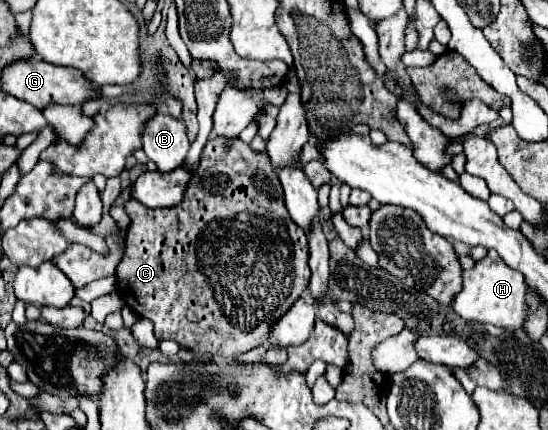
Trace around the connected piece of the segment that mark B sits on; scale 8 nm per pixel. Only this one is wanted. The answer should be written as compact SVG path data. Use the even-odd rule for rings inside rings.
M169 114L151 116L143 126L141 142L149 160L153 160L163 174L181 166L189 150L185 124Z

